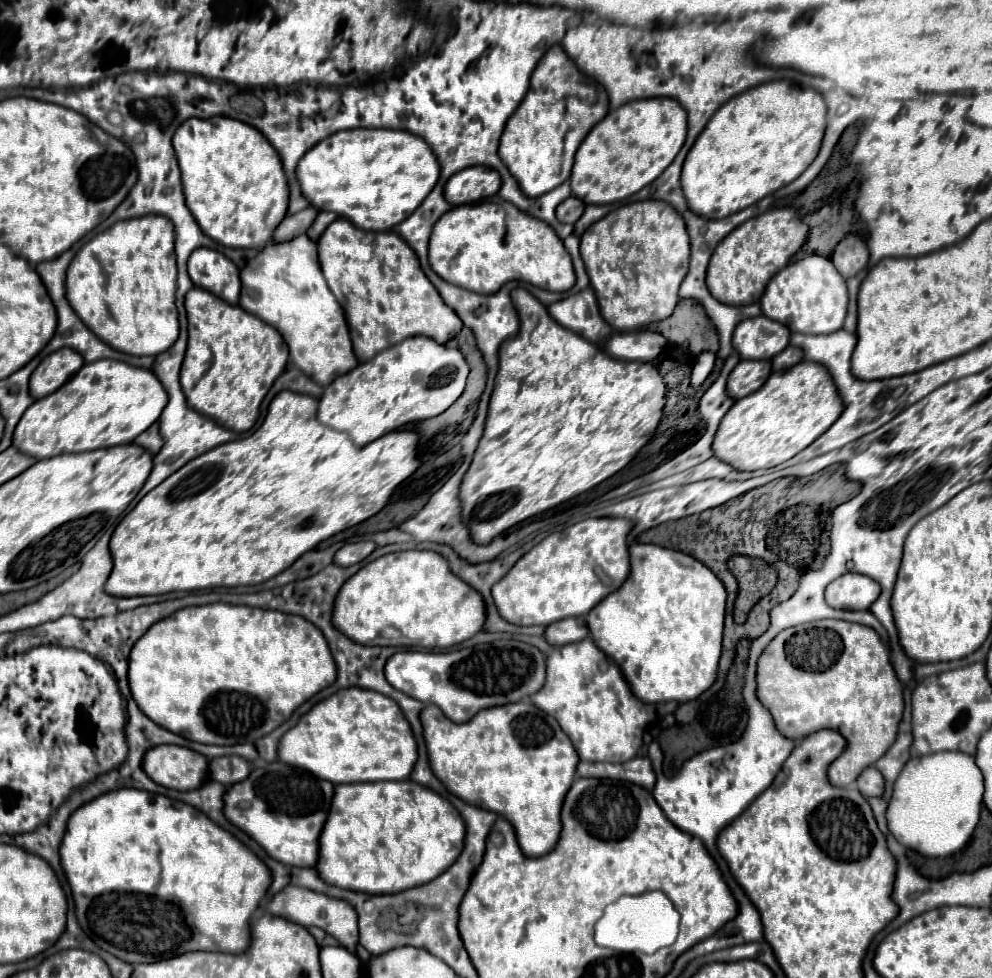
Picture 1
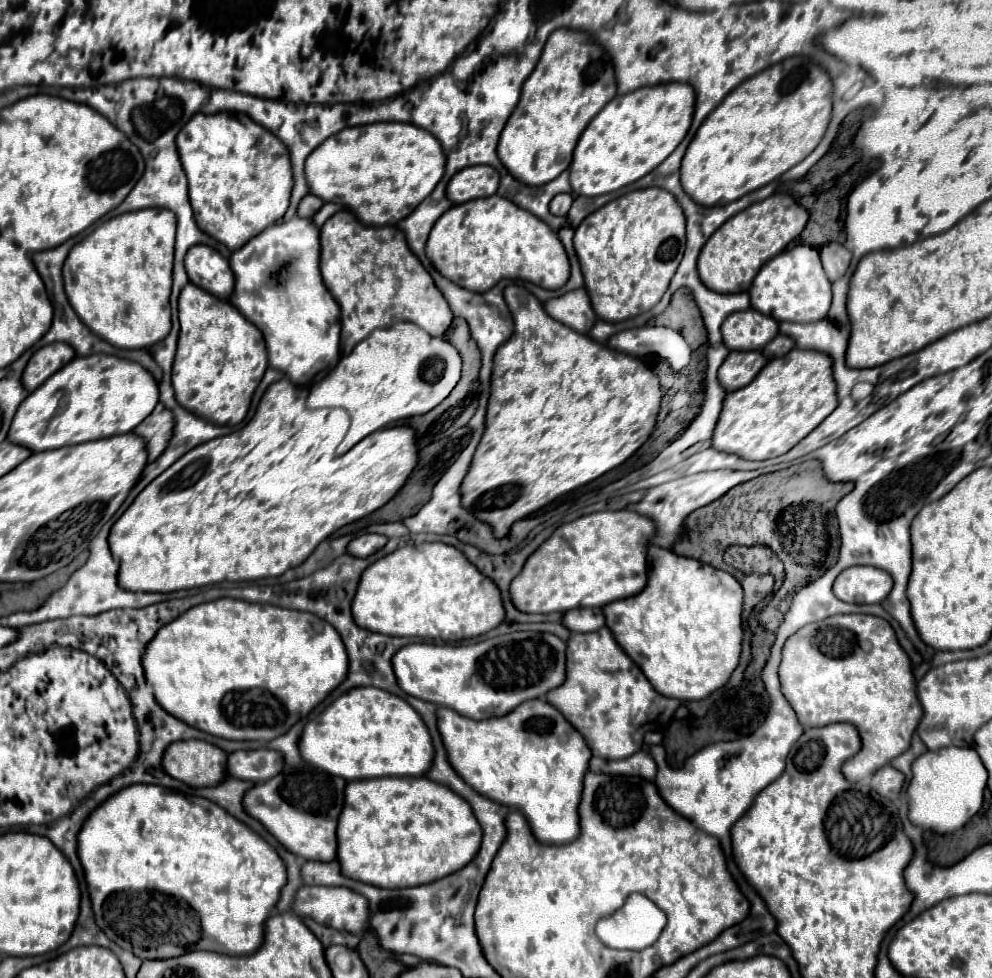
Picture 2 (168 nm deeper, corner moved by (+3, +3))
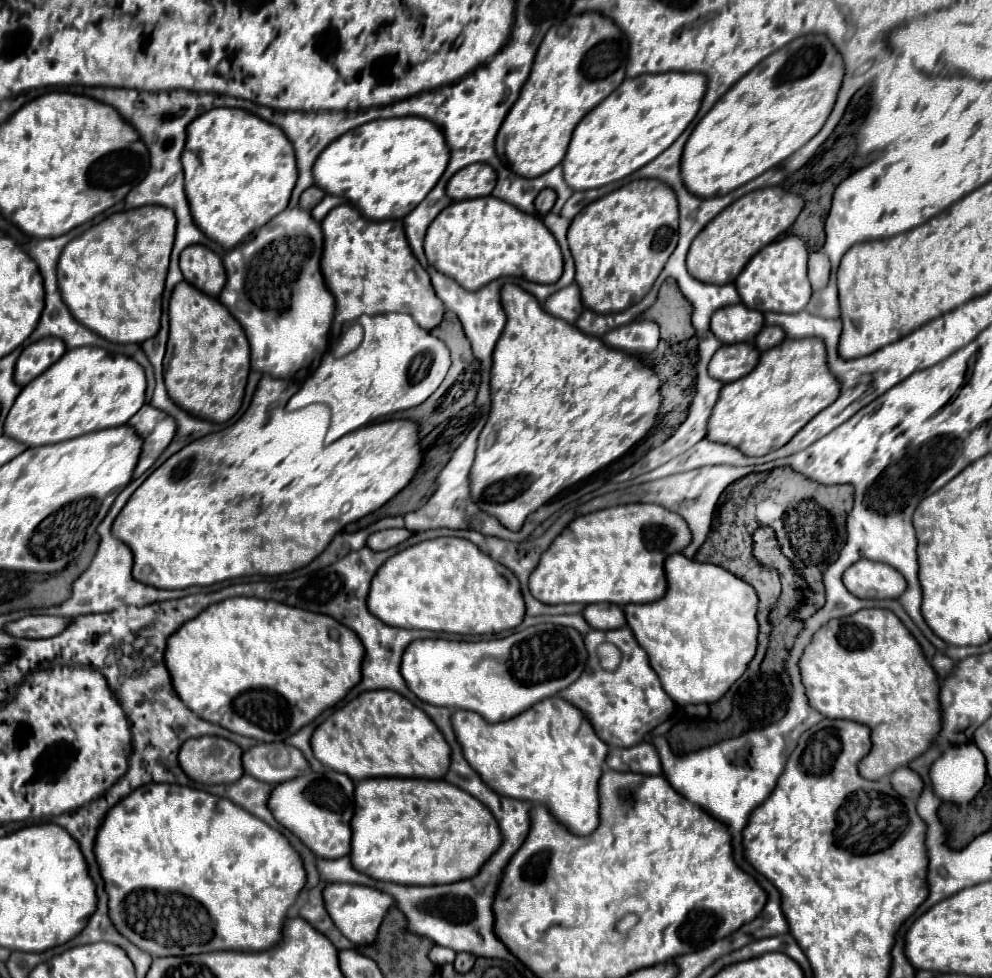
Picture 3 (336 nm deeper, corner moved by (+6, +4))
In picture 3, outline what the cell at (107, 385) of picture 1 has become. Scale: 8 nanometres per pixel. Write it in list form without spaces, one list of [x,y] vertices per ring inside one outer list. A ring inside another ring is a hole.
[[[101,347],[69,349],[61,361],[21,389],[5,419],[5,435],[29,447],[39,447],[125,425],[141,409],[145,387],[145,371],[131,357],[107,353]]]

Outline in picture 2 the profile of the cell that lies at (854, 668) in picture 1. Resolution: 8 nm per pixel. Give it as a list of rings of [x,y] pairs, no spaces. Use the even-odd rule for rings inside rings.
[[[842,614],[800,628],[784,642],[778,678],[784,698],[796,712],[798,722],[802,726],[814,728],[832,722],[848,722],[858,728],[862,748],[842,766],[842,774],[850,782],[870,778],[880,766],[890,764],[892,758],[902,754],[908,748],[910,736],[922,718],[922,708],[916,698],[916,680],[912,676],[910,660],[900,648],[892,626],[876,616]]]

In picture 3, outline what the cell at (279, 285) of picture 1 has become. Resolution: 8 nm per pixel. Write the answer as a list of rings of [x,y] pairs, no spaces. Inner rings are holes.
[[[301,207],[285,209],[267,225],[263,225],[249,241],[227,253],[227,283],[219,293],[219,301],[241,323],[249,339],[253,371],[267,373],[279,379],[301,379],[319,365],[329,345],[329,333],[335,317],[335,299],[321,275],[321,255],[321,225],[311,217],[309,211]]]

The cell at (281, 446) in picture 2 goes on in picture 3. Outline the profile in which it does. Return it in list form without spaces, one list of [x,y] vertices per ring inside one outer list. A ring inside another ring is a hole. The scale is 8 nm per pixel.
[[[281,379],[281,393],[273,393],[273,397],[269,397],[269,399],[273,399],[273,405],[265,405],[263,411],[249,411],[249,413],[245,411],[241,415],[241,419],[237,419],[233,425],[189,443],[187,447],[177,451],[173,457],[169,457],[159,469],[155,469],[141,483],[141,487],[131,495],[131,499],[127,501],[127,505],[121,509],[121,513],[117,515],[117,519],[113,523],[113,535],[133,549],[135,577],[141,583],[147,583],[147,585],[153,585],[153,587],[159,587],[159,589],[185,589],[185,587],[191,587],[191,585],[207,587],[207,585],[215,585],[215,583],[245,577],[245,575],[281,575],[281,573],[301,569],[301,567],[309,565],[317,555],[321,555],[325,551],[325,547],[333,541],[333,537],[345,525],[349,525],[349,523],[369,515],[371,511],[379,509],[389,499],[393,499],[403,487],[407,487],[411,483],[411,479],[415,477],[415,473],[417,473],[417,469],[423,461],[423,453],[421,453],[421,447],[419,447],[419,427],[417,427],[417,423],[413,423],[409,419],[379,421],[379,423],[355,429],[355,433],[343,435],[341,439],[335,441],[335,447],[333,445],[325,447],[323,437],[325,437],[325,431],[329,427],[329,409],[325,409],[325,405],[313,403],[313,405],[297,409],[297,411],[287,411],[285,409],[287,399],[297,391],[297,387],[299,385],[295,381]]]

